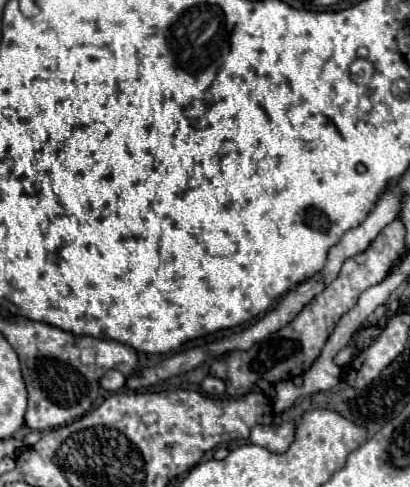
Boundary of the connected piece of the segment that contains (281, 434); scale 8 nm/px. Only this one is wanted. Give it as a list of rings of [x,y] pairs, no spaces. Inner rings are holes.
[[[295,423],[253,427],[251,429],[251,443],[261,445],[273,453],[283,453],[289,447],[289,441],[293,441],[293,425]]]

